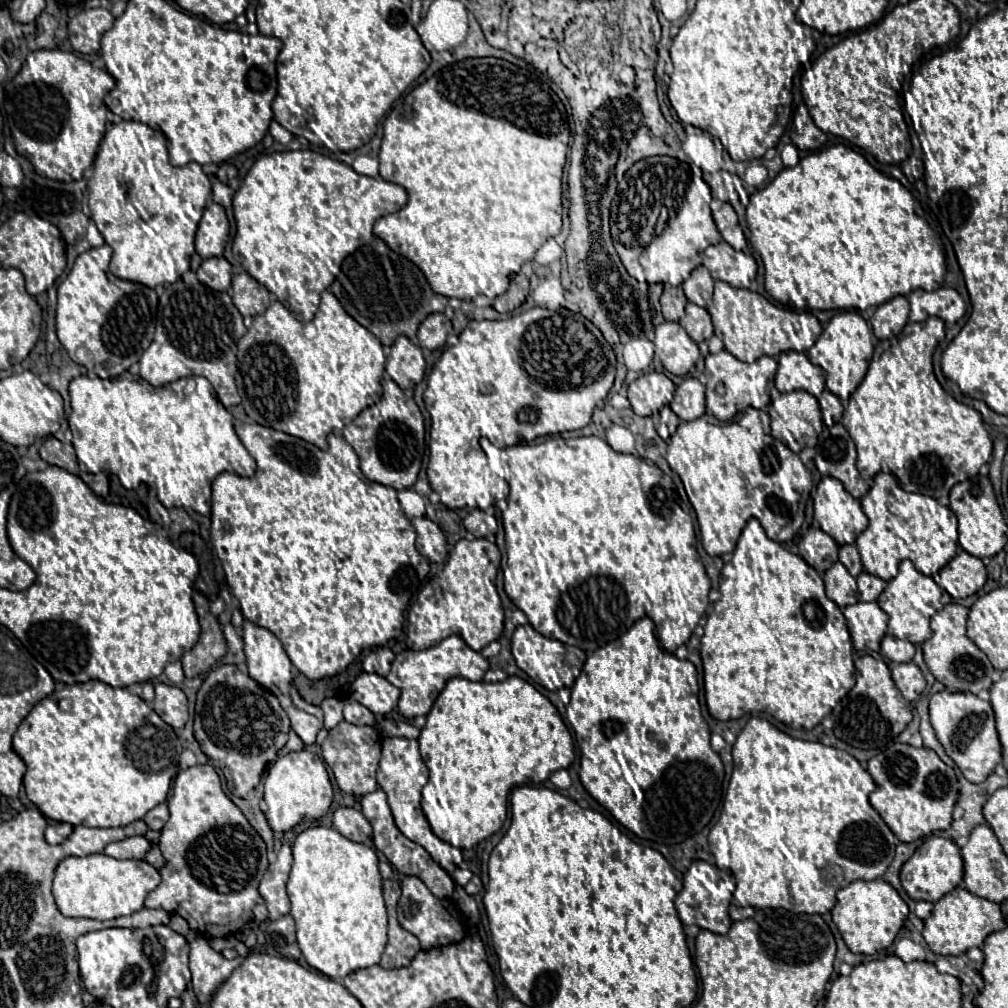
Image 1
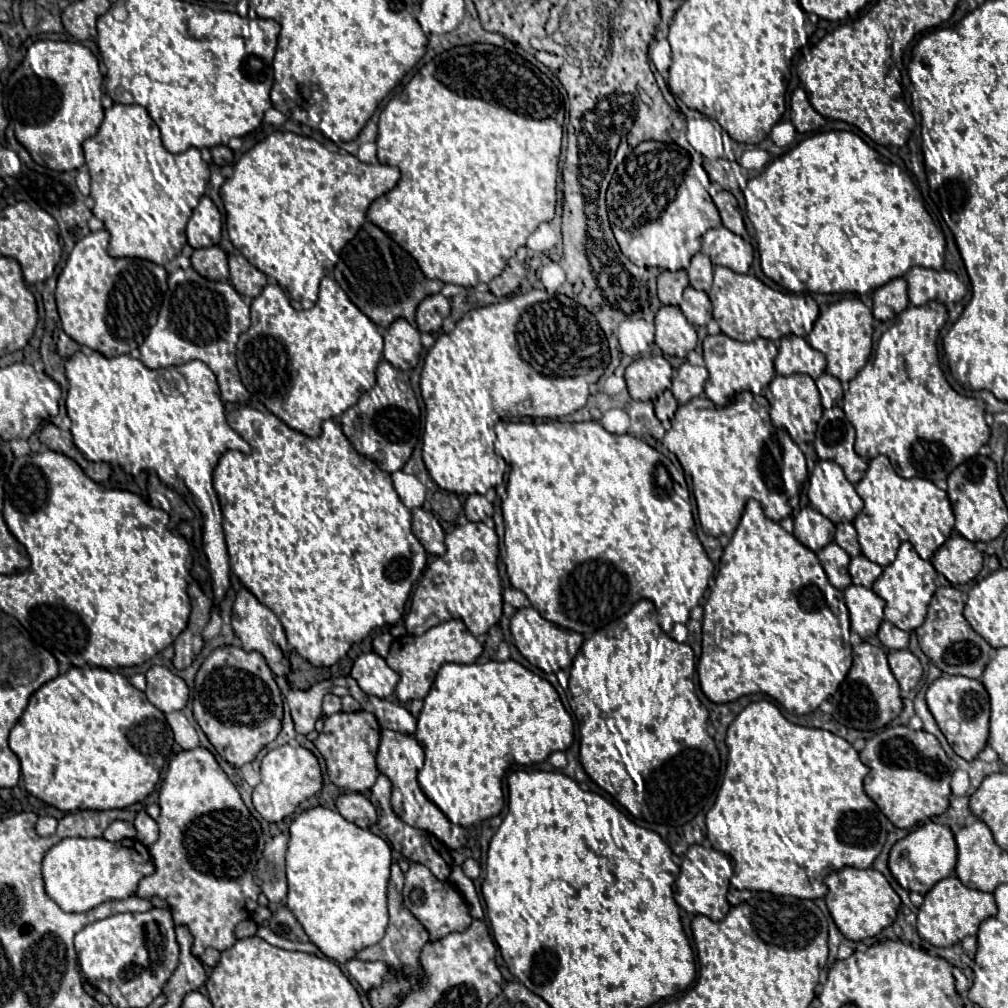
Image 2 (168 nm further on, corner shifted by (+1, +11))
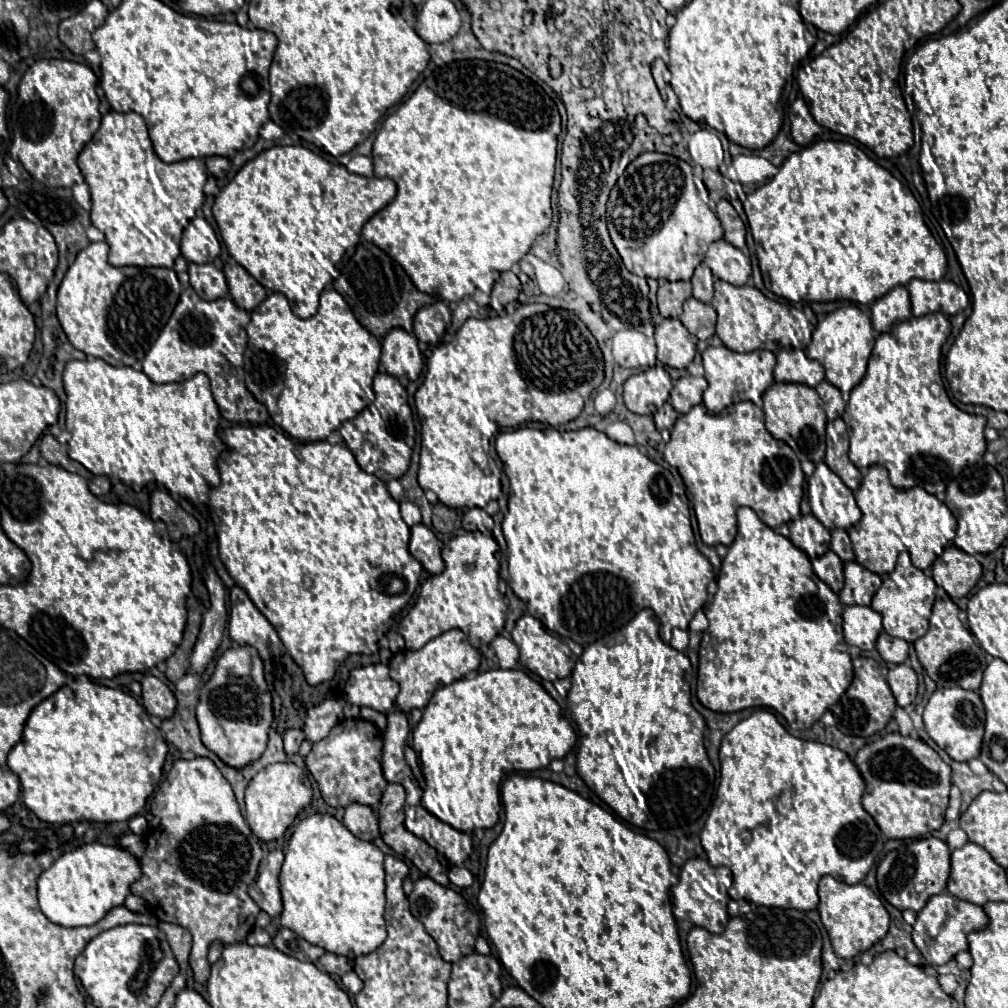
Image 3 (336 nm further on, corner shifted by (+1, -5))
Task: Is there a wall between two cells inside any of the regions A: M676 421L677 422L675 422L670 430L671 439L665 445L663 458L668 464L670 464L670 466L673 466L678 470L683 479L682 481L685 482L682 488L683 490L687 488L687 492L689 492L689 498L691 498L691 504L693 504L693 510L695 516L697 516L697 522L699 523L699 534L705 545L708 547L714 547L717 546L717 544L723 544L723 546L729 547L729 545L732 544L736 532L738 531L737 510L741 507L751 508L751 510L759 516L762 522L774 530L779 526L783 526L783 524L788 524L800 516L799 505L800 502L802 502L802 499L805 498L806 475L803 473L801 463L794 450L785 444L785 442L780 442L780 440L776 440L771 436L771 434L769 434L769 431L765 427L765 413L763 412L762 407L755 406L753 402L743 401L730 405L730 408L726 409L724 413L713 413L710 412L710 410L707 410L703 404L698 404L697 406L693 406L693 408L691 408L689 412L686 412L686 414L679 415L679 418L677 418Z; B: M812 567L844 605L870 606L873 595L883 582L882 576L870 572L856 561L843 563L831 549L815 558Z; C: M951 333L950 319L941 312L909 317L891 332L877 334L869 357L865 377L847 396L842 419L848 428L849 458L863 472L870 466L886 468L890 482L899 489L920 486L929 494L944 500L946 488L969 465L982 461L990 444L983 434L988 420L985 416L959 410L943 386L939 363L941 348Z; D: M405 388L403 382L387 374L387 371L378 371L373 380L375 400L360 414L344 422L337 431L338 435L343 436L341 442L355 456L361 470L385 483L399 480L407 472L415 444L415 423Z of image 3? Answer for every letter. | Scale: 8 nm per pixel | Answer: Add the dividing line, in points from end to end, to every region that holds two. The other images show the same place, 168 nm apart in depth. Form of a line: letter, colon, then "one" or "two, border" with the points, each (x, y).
A: one
B: two, border (844, 563), (844, 585), (838, 594)
C: one
D: one

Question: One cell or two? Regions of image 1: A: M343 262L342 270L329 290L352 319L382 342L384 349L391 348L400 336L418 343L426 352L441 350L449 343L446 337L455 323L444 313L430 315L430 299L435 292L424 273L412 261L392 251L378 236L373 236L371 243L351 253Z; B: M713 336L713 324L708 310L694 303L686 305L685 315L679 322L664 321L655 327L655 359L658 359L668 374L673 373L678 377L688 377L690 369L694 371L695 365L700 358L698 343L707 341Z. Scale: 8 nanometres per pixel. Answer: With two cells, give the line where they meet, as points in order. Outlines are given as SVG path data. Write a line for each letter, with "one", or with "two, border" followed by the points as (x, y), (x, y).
A: two, border (429, 315), (418, 326), (416, 332), (416, 340), (418, 342)
B: two, border (679, 322), (685, 332), (697, 343)

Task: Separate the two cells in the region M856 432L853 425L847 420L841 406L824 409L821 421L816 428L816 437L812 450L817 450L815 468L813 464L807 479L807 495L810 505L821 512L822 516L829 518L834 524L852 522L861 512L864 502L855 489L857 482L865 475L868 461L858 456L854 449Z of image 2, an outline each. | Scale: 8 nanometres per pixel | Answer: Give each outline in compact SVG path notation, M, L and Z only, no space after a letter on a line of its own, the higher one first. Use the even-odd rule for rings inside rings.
M841 406L824 409L816 428L812 450L817 450L816 458L837 462L847 480L856 485L865 475L868 461L858 456L854 449L856 432L847 420Z
M817 459L815 462L817 464L815 464L815 468L812 464L806 484L810 505L821 512L822 516L829 518L835 525L841 522L852 522L864 507L863 499L857 494L855 485L847 480L843 468L837 462L821 459Z

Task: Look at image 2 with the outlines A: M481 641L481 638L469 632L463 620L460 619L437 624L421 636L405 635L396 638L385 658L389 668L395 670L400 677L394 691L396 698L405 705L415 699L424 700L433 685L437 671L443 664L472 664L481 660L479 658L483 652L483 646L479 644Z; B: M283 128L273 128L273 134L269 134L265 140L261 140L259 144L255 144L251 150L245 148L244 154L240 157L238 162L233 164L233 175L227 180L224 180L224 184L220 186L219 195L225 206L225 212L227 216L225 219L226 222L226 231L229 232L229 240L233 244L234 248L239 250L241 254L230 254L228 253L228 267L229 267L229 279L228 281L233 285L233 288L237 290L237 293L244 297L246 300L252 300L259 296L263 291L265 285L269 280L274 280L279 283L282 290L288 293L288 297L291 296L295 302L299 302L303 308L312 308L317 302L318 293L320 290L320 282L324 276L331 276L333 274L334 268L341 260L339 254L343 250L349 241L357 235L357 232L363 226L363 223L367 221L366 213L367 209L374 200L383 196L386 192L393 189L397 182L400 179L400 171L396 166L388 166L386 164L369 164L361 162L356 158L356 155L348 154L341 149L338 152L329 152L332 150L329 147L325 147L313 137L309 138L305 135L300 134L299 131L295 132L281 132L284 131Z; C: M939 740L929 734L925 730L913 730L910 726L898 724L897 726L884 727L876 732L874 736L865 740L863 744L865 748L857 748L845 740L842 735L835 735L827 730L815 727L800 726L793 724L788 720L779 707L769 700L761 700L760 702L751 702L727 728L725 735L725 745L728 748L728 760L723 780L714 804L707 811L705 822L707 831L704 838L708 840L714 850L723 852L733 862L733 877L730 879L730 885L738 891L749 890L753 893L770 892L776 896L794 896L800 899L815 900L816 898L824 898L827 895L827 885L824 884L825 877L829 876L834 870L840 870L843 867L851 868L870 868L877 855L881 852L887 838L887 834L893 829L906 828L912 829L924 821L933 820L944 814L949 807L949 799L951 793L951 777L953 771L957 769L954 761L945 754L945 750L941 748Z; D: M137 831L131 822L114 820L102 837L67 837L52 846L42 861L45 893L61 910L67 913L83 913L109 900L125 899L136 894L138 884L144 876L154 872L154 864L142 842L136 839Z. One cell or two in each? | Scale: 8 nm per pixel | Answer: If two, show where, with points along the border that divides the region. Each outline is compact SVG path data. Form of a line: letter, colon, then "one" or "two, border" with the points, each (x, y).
A: one
B: two, border (241, 253), (255, 266), (269, 279)
C: two, border (859, 748), (857, 751), (859, 759), (869, 770), (863, 778), (863, 789), (893, 826)
D: two, border (101, 837), (110, 841), (118, 841), (125, 838), (135, 839)

